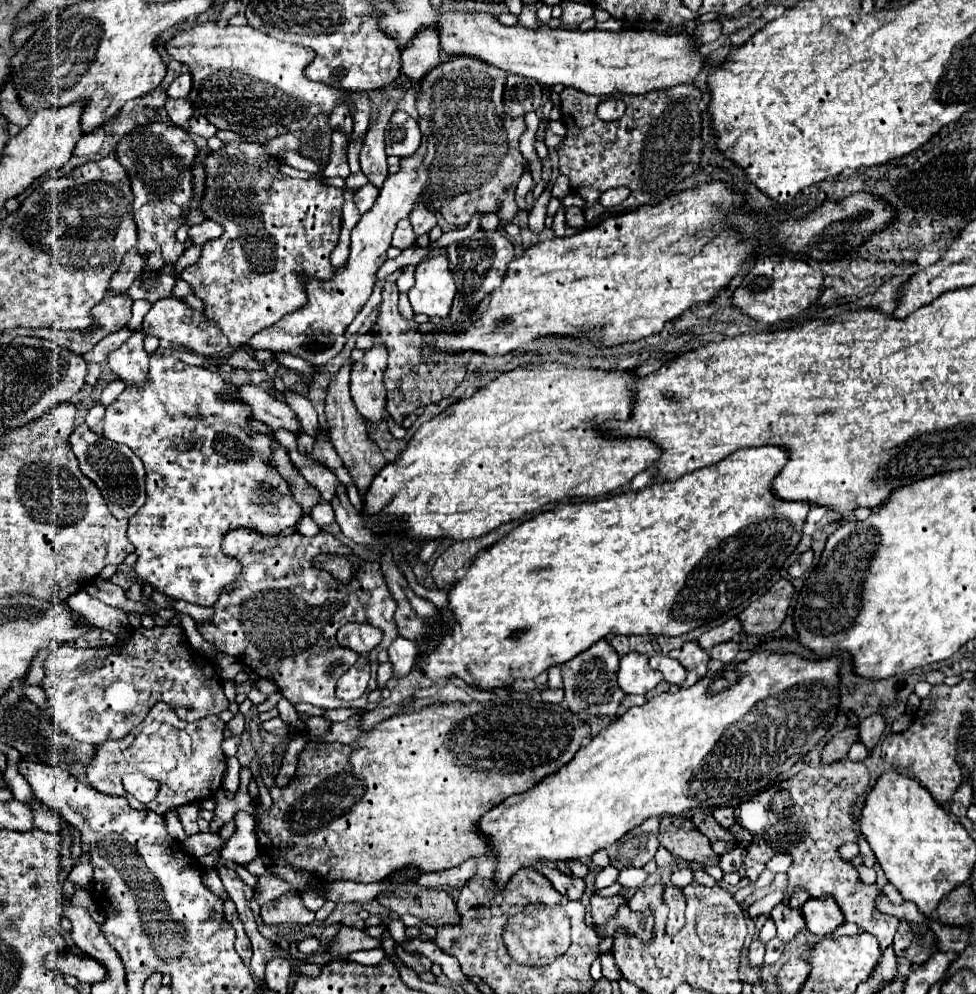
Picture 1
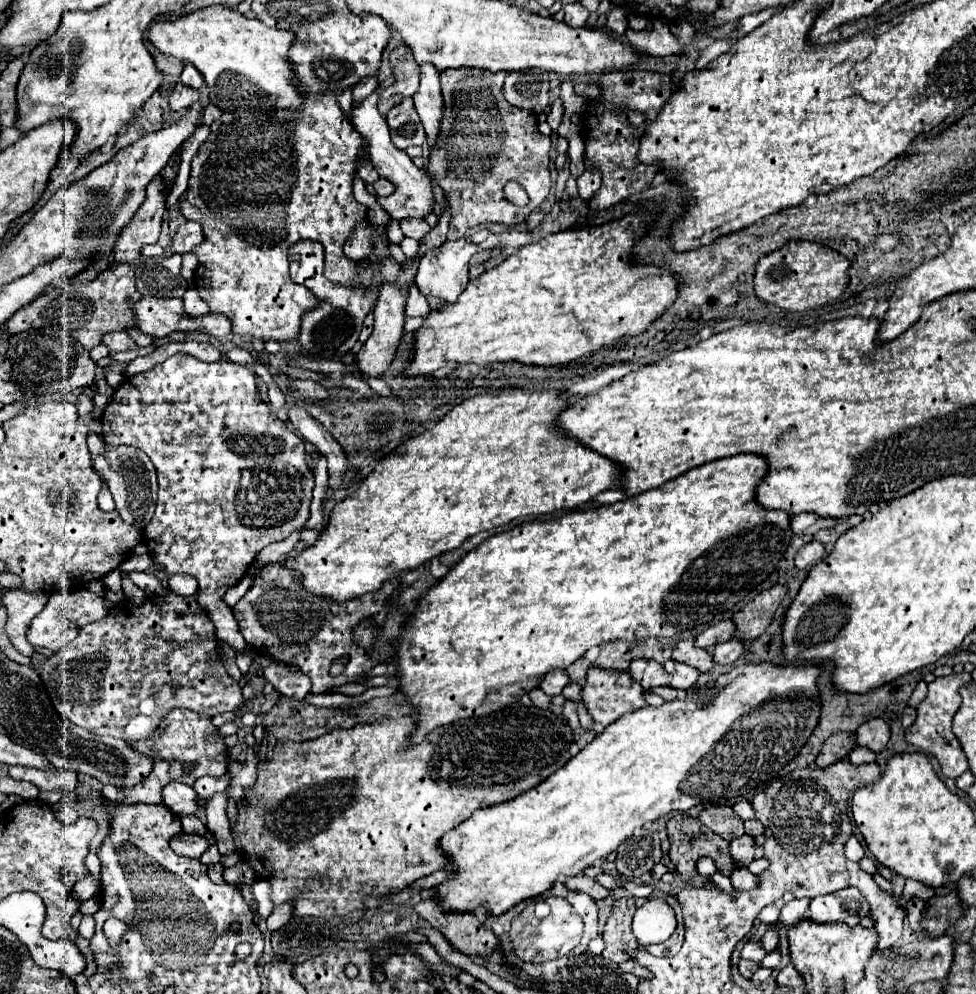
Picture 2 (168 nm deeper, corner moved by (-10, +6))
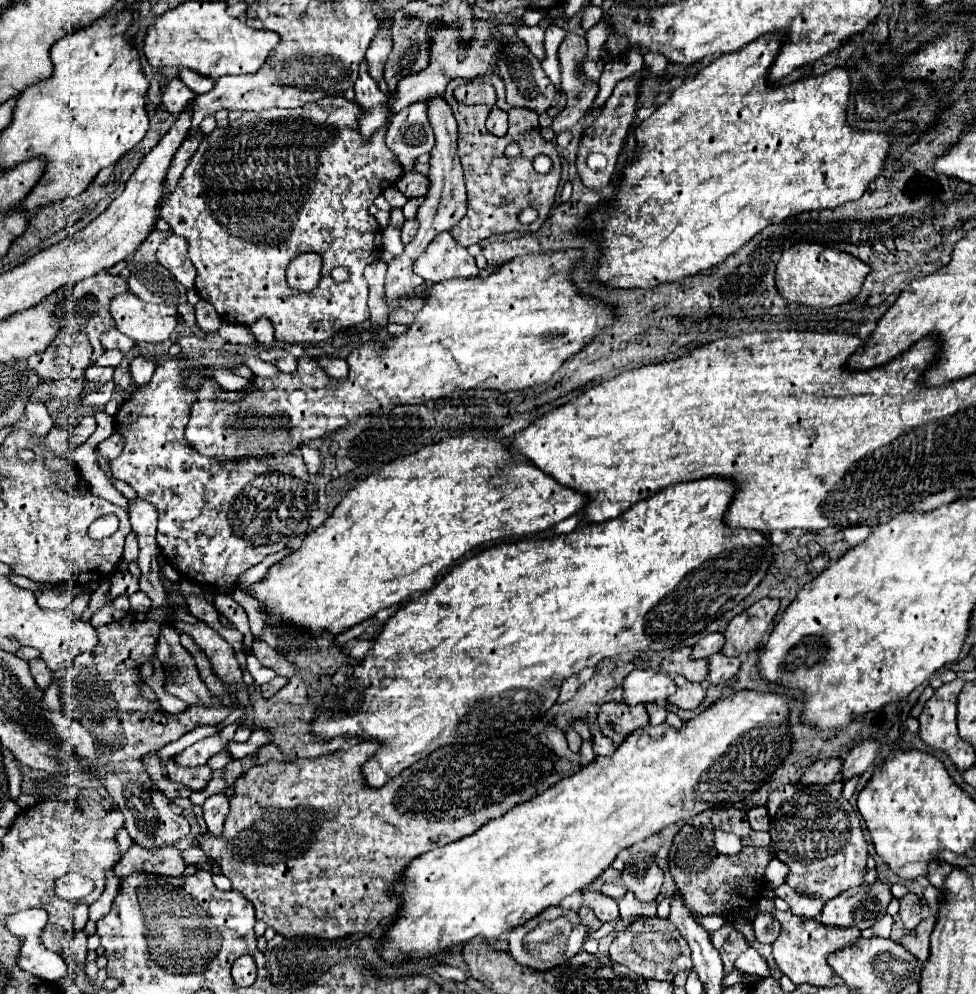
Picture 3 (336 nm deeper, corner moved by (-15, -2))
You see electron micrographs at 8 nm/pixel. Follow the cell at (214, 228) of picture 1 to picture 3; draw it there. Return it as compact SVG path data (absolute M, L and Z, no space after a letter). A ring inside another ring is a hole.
M169 234L161 246L155 252L155 258L161 266L165 266L175 280L179 280L187 290L193 288L195 282L195 266L191 264L189 256L187 256L187 244L183 242L181 236Z

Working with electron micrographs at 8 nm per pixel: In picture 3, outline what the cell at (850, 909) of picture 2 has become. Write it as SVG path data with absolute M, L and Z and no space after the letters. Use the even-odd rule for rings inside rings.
M877 878L873 884L849 888L825 902L819 920L827 926L857 926L859 930L865 930L887 914L891 900L891 884Z

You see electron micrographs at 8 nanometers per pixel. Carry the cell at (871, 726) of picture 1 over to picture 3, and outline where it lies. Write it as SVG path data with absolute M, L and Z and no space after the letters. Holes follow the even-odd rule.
M875 740L857 744L849 752L849 756L843 760L843 768L841 768L843 780L851 780L853 776L863 774L873 764L873 760L877 758L877 754L879 754L879 742L875 742Z

